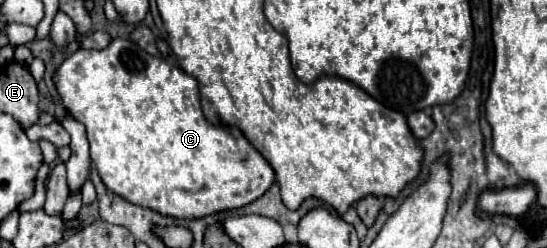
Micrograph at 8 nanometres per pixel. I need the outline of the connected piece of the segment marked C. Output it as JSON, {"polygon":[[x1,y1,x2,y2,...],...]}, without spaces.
{"polygon":[[117,37,117,39,111,41,111,45,107,45,105,49,99,49,99,51,89,51,89,49,75,51,73,55,69,55,57,67,53,81,55,81,57,93,61,95,61,103,63,103,65,111,73,119,77,119,79,123,83,123,85,129,87,129,91,163,97,167,103,185,107,189,111,189,115,195,119,195,119,197,123,197,123,199,127,199,127,201,131,201,135,205,141,205,141,207,153,209,153,211,157,211,161,215,169,215,169,217,177,217,177,219,199,219,199,217,207,217,207,215,213,215,213,213,219,213,219,211,229,211,229,209,239,209,243,205,249,205,251,201,255,201,255,197,261,197,273,185,273,181,275,181,275,173,273,173,271,165,245,139,245,135,239,129,231,129,227,125,211,125,205,119,205,115,201,111,201,103,199,103,199,85,197,85,197,81,191,75,187,75,179,67,169,65,161,57,149,55,137,43,133,43,131,39]]}

